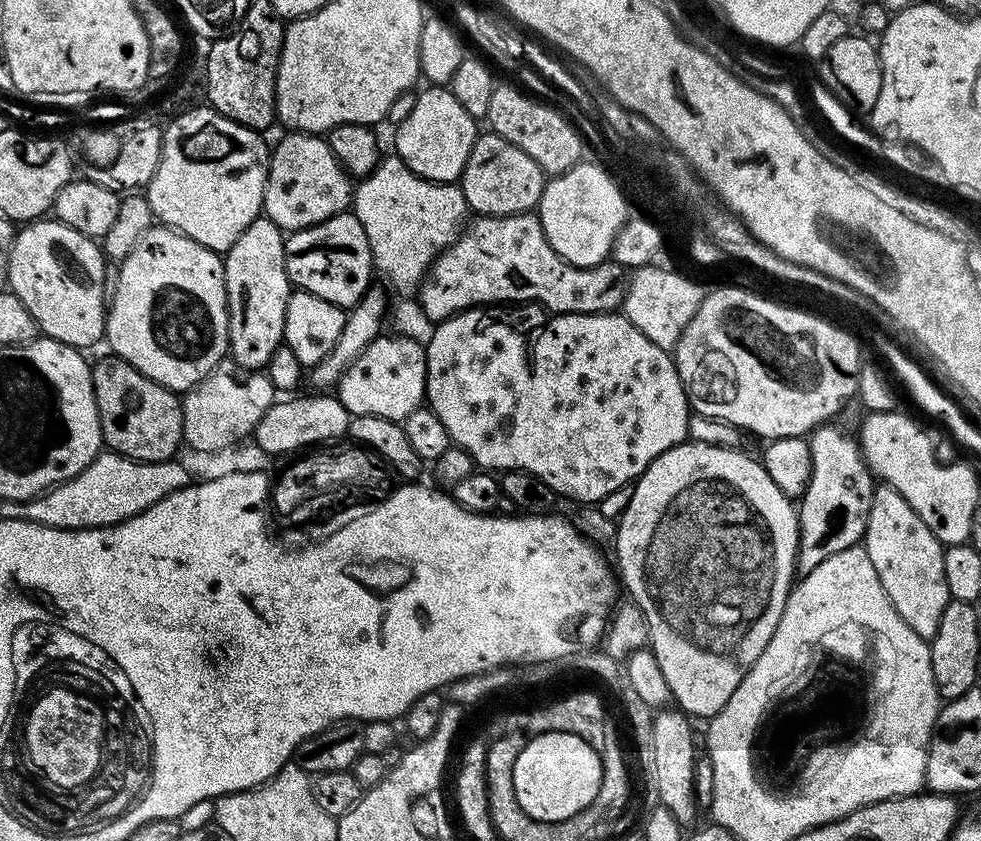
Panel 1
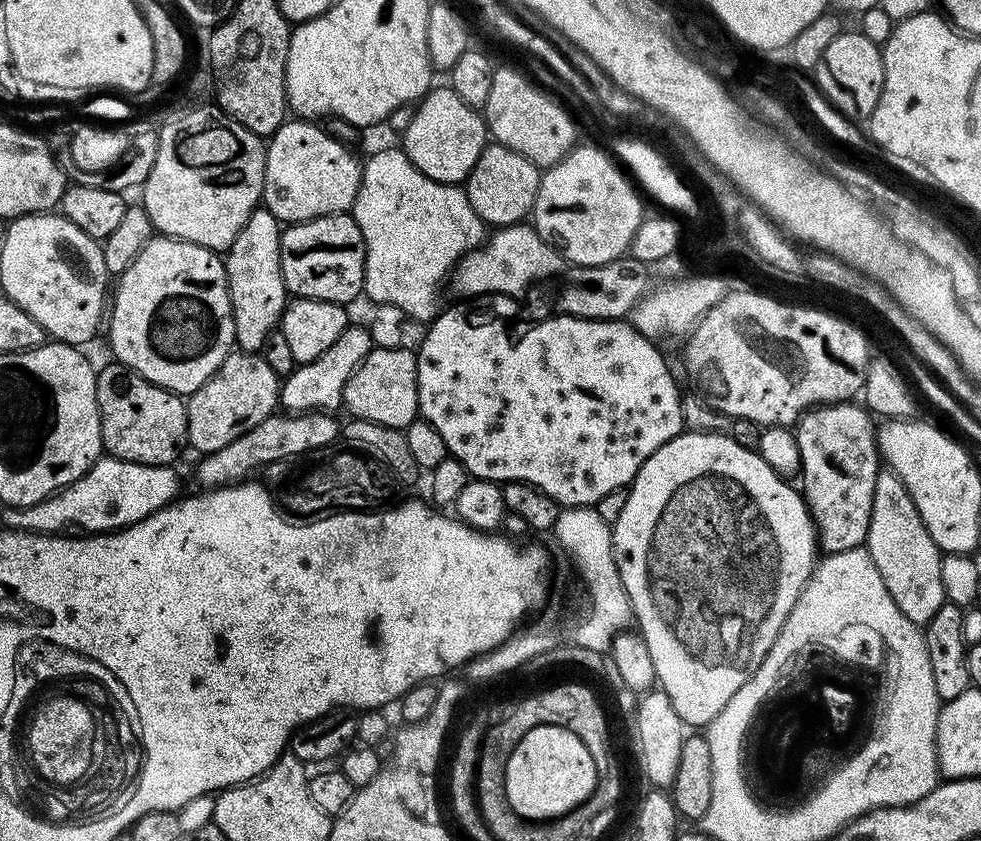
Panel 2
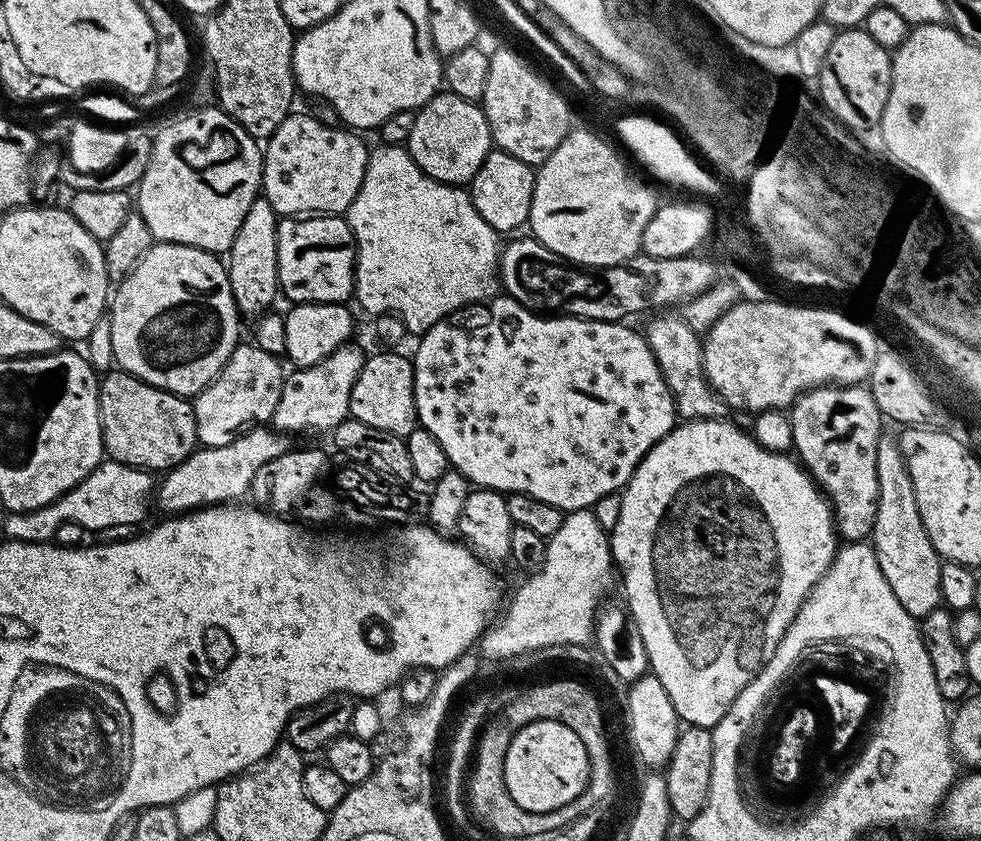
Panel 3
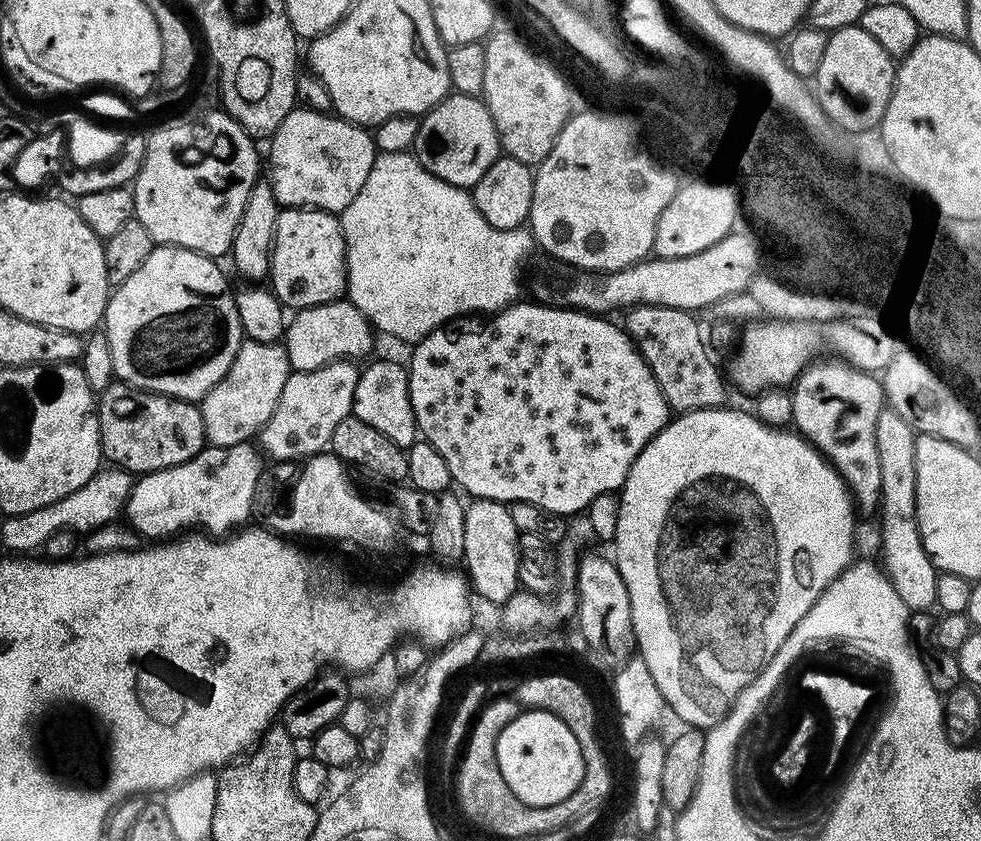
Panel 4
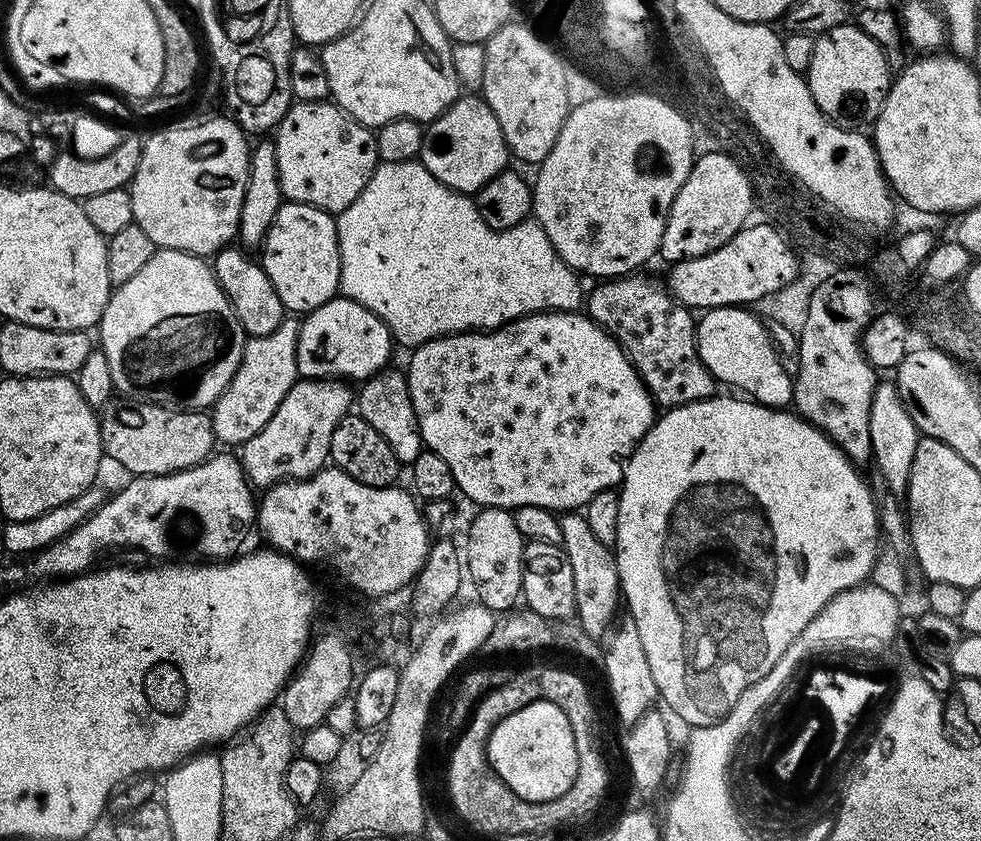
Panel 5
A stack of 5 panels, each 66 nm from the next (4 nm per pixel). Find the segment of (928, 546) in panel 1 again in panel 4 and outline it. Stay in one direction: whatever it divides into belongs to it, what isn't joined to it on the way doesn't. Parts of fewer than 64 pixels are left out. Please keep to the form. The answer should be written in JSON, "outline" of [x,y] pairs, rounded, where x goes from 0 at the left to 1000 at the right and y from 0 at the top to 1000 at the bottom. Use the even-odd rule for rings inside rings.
{"outline":[[[902,484],[895,492],[895,555],[899,562],[899,583],[897,584],[897,642],[901,646],[901,666],[899,674],[905,683],[905,691],[915,702],[915,711],[924,716],[924,721],[930,728],[940,728],[949,724],[954,716],[954,686],[956,677],[948,668],[944,654],[940,649],[940,640],[934,620],[934,546],[932,545],[932,530],[935,515],[920,499],[912,488]]]}

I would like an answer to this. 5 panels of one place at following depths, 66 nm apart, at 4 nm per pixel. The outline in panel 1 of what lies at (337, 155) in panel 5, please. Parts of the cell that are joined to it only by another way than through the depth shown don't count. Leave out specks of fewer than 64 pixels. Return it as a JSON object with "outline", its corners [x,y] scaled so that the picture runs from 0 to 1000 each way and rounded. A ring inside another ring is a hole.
{"outline":[[[295,156],[276,177],[273,193],[273,215],[269,227],[268,256],[275,259],[291,277],[297,278],[320,269],[324,264],[332,264],[344,257],[346,252],[356,251],[361,232],[361,219],[351,199],[345,193],[340,178],[336,178],[333,165],[329,161],[317,157]]]}

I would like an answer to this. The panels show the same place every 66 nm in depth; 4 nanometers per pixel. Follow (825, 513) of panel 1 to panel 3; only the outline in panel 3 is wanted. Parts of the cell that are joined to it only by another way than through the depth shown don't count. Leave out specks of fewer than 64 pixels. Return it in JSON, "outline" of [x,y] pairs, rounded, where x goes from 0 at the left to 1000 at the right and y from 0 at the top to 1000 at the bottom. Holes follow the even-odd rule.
{"outline":[[[881,459],[828,461],[806,482],[805,498],[807,533],[833,580],[844,591],[855,641],[884,643],[891,616],[895,616],[895,526],[899,517],[899,496],[888,465]]]}

